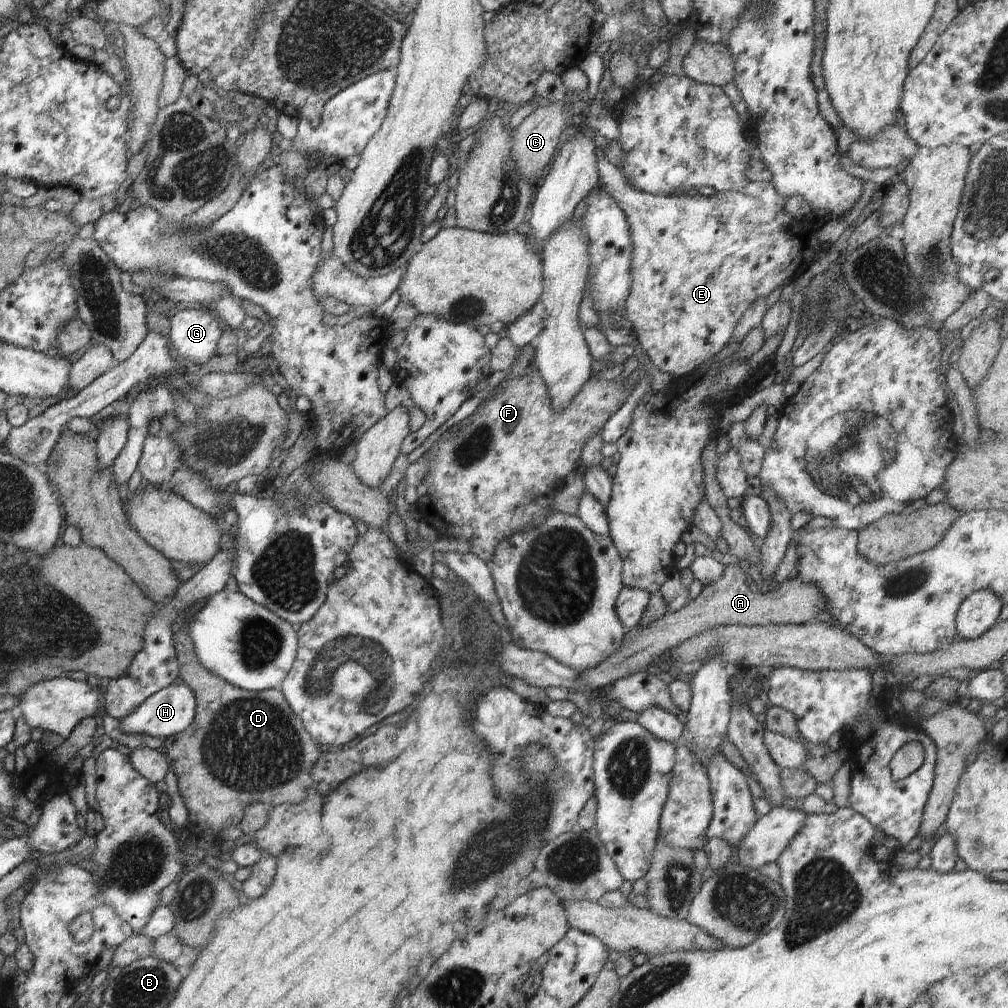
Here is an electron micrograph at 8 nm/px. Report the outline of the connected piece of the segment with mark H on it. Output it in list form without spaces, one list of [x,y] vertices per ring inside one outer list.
[[[172,683],[149,696],[132,714],[120,719],[122,732],[168,738],[190,726],[190,723],[194,720],[196,705],[195,694],[188,685]]]

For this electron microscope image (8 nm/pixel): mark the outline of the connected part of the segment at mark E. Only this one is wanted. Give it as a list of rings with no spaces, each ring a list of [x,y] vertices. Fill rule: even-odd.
[[[607,159],[597,161],[596,168],[599,172],[599,186],[608,189],[608,194],[612,196],[619,204],[619,207],[625,212],[625,217],[630,227],[631,238],[631,265],[630,265],[630,292],[627,294],[625,302],[625,315],[630,322],[630,327],[635,331],[638,342],[643,349],[644,355],[648,356],[650,364],[656,366],[662,372],[668,372],[673,376],[684,376],[698,369],[703,362],[709,361],[715,354],[718,354],[724,346],[728,345],[728,340],[732,336],[732,330],[742,314],[748,310],[748,307],[758,298],[767,299],[776,288],[783,288],[796,281],[798,276],[796,270],[802,262],[808,262],[810,258],[810,244],[816,244],[815,255],[818,256],[822,250],[821,242],[818,242],[817,234],[819,232],[816,226],[818,216],[810,215],[803,219],[797,219],[789,214],[784,205],[786,200],[778,194],[772,181],[749,181],[740,190],[717,191],[713,196],[705,195],[686,195],[678,194],[659,194],[653,195],[639,191],[628,184],[620,168],[612,165]]]

